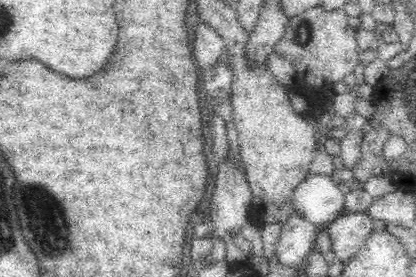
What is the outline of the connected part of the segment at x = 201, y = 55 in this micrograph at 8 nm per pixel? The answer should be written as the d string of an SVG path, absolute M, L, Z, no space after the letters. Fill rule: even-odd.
M200 18L194 31L194 59L204 69L209 63L215 62L222 51L224 49L219 33Z

